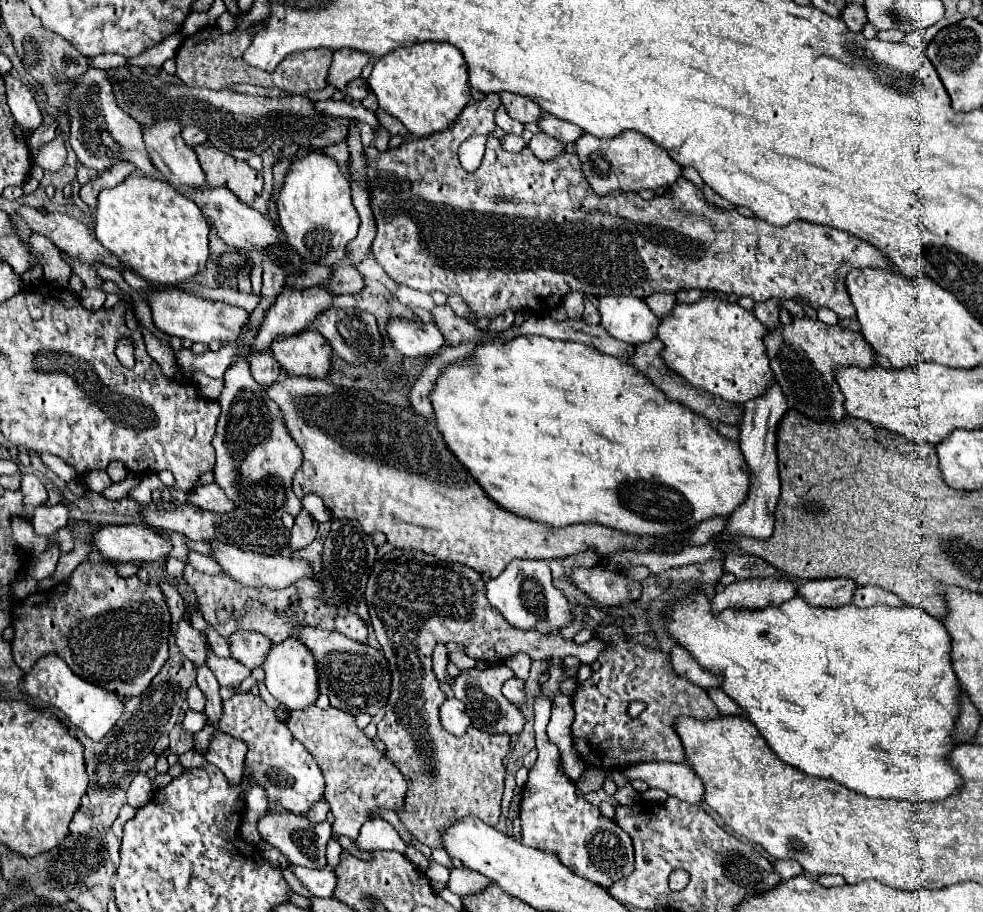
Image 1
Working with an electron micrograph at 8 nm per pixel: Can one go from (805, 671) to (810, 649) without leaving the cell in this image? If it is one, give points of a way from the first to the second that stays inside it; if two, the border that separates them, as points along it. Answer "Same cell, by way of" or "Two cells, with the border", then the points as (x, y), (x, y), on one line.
Same cell, by way of (804, 659)

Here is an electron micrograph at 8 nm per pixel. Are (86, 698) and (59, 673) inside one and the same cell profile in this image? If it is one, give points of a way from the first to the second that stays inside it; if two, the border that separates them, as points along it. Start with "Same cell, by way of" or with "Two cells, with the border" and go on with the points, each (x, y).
Same cell, by way of (87, 698)

